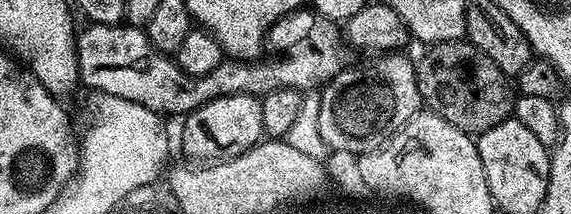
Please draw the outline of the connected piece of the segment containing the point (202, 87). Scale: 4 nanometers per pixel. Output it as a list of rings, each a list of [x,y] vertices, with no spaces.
[[[324,17],[316,19],[309,35],[306,35],[301,43],[289,47],[285,55],[271,55],[268,61],[263,61],[264,59],[225,59],[217,67],[213,67],[213,71],[209,71],[209,75],[204,77],[194,77],[185,71],[181,71],[181,67],[175,62],[174,56],[162,53],[160,49],[155,49],[142,28],[130,23],[120,23],[118,25],[96,25],[91,23],[86,27],[88,29],[84,33],[82,30],[78,34],[75,47],[79,56],[80,82],[84,86],[87,84],[88,90],[117,95],[121,99],[132,101],[141,107],[149,107],[149,111],[160,115],[172,113],[173,116],[182,118],[213,99],[221,99],[238,93],[253,95],[262,99],[267,93],[277,89],[315,91],[326,85],[327,82],[332,81],[341,68],[341,62],[339,62],[341,29],[336,22]]]

